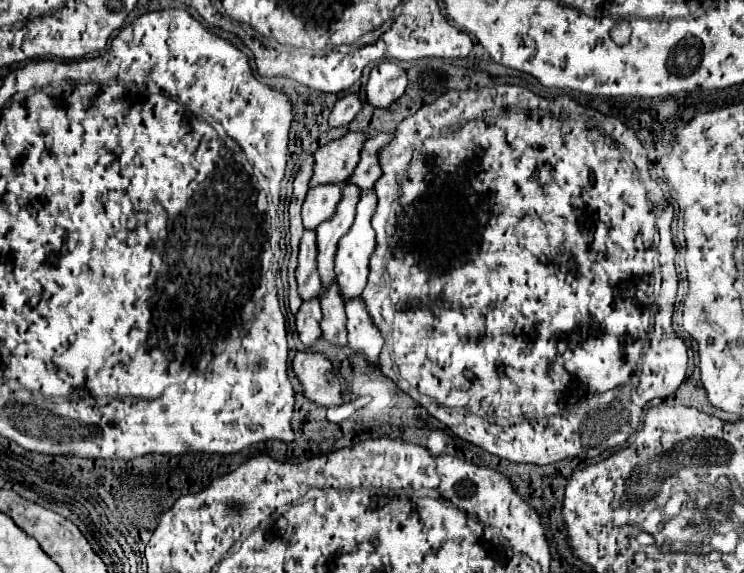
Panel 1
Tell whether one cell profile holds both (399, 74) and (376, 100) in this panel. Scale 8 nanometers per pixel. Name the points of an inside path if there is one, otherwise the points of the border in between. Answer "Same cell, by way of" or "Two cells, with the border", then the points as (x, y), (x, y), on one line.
Same cell, by way of (378, 81), (375, 97)

